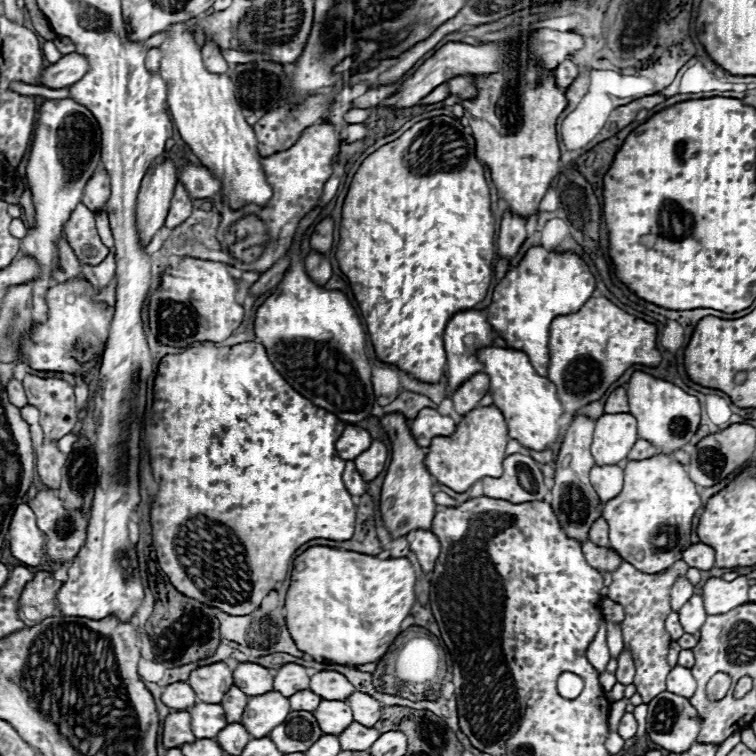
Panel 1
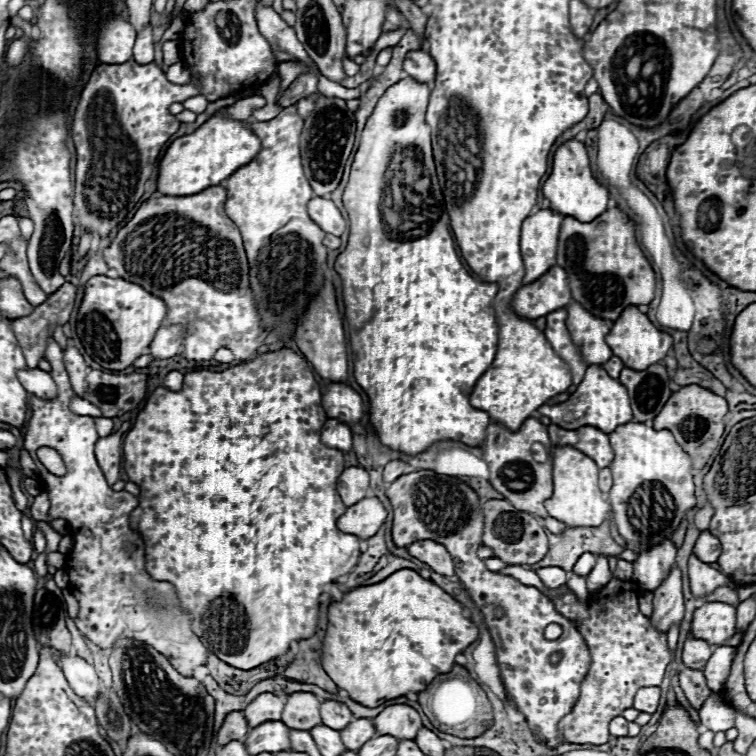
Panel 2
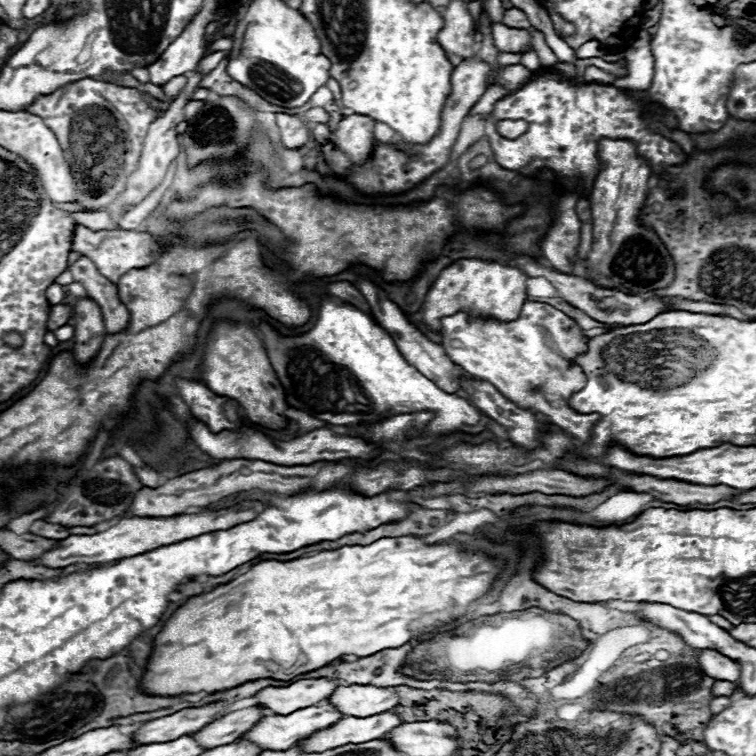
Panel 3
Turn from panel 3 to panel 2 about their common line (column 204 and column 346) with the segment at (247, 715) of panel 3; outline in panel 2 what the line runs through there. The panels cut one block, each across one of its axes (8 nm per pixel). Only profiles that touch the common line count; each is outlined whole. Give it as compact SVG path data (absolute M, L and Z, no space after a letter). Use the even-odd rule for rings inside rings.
M354 718L352 724L348 724L348 728L342 728L340 730L340 736L342 736L342 742L348 750L360 750L364 742L368 742L370 738L376 736L376 730L374 730L374 724L370 718Z

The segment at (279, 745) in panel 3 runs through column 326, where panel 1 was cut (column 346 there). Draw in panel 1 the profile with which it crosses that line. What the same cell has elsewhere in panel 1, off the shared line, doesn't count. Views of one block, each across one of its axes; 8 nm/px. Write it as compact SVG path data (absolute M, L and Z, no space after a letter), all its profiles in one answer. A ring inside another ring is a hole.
M322 700L314 710L322 732L340 734L352 722L352 710L342 700Z

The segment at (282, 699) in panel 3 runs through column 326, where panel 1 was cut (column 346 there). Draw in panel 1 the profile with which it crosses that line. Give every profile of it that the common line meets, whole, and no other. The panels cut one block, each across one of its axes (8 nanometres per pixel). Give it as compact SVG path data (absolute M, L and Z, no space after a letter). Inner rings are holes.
M320 670L310 678L310 690L326 700L346 700L354 688L336 670Z

